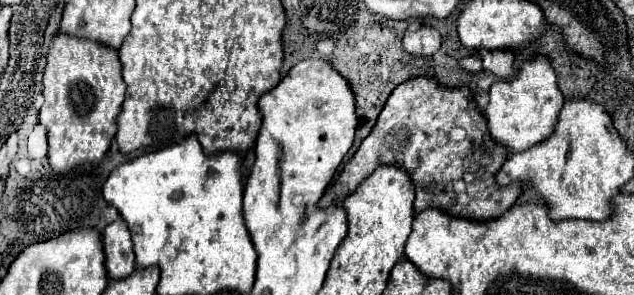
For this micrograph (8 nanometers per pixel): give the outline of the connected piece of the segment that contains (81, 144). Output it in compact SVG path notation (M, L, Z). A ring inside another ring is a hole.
M58 33L46 59L44 105L38 119L48 131L48 161L54 173L72 171L82 163L100 163L116 135L116 117L126 99L118 53L94 41Z

